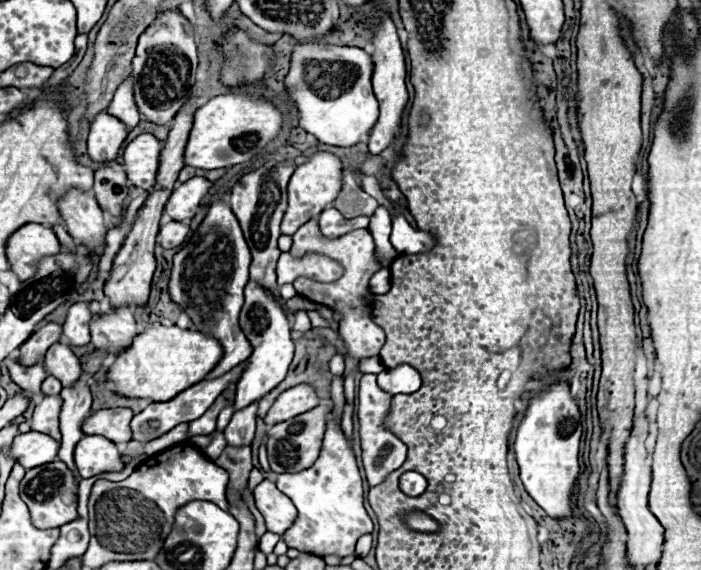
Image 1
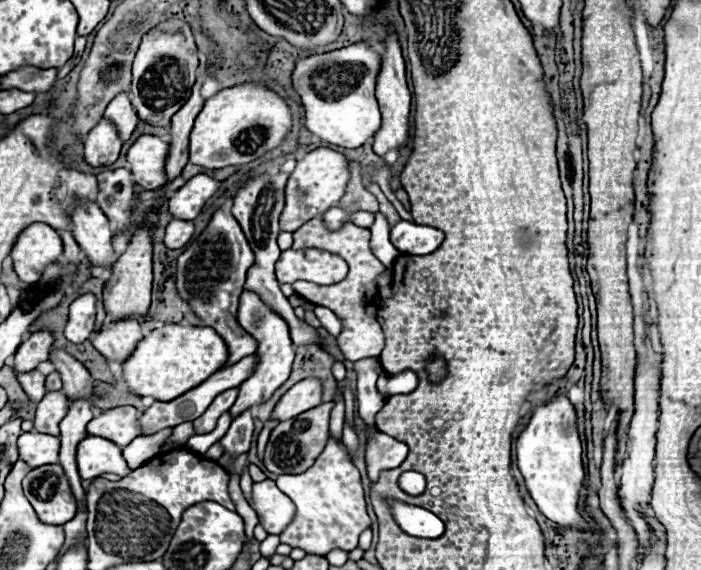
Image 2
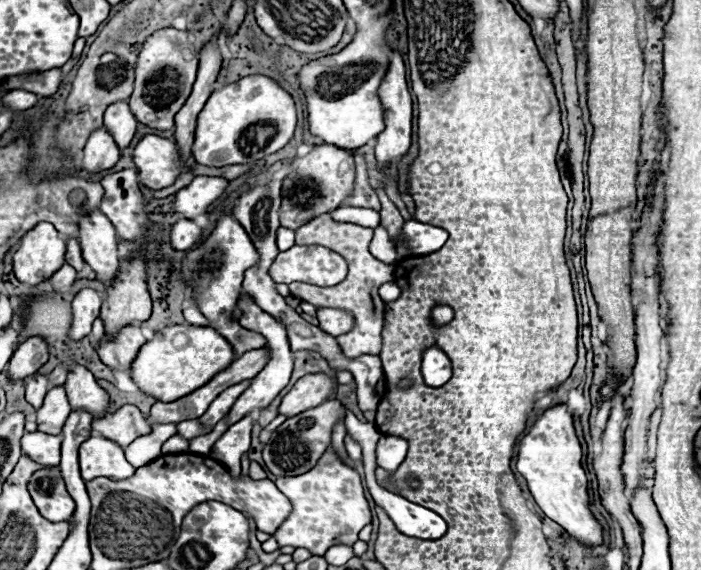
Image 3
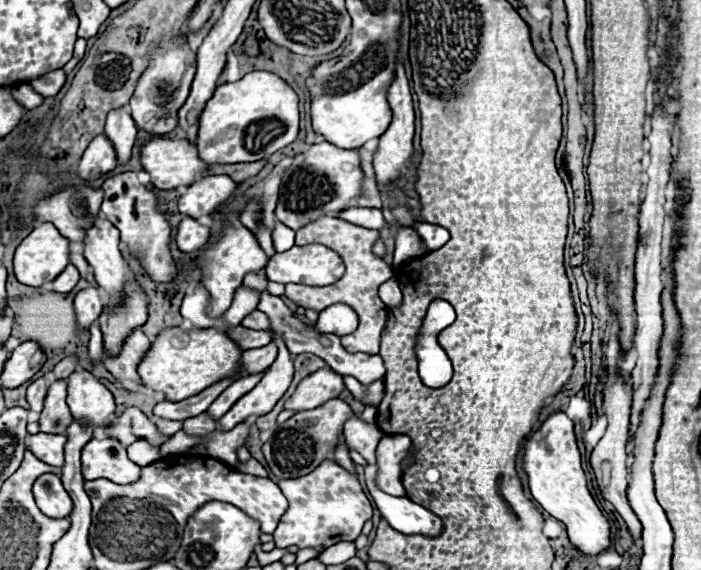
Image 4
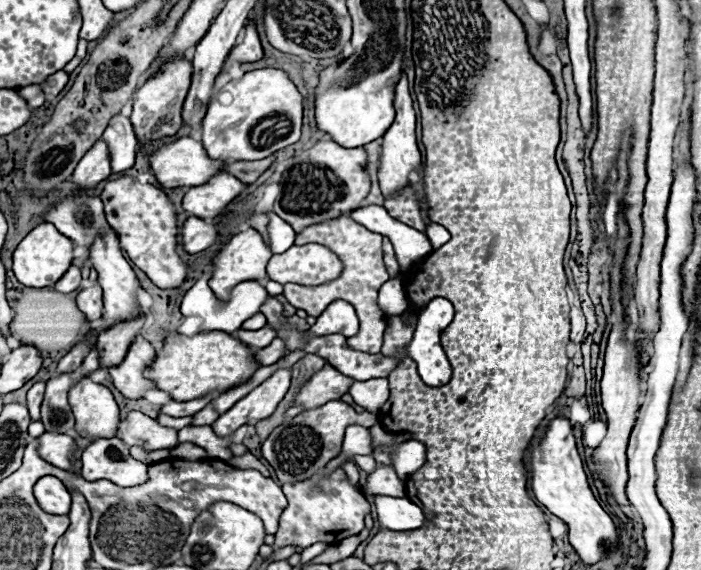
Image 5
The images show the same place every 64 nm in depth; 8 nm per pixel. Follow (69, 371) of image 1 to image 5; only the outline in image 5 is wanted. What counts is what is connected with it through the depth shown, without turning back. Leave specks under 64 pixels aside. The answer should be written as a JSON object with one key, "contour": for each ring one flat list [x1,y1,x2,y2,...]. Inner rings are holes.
{"contour":[[78,376,68,392,68,402,76,416,76,432,88,440,114,438,120,424,118,404,112,392,90,380,90,376]]}

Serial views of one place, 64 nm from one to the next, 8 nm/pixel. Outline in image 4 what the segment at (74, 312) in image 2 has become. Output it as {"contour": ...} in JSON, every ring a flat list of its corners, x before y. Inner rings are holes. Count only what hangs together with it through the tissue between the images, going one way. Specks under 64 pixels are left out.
{"contour":[[84,288,74,298,74,310,78,320,78,332,84,332,90,328,94,320,98,320,102,312,102,302,96,288]]}

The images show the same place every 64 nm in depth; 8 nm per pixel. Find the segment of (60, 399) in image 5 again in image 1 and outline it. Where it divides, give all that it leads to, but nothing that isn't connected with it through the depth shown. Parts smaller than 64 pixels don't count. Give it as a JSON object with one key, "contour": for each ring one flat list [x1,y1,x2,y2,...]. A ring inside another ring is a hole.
{"contour":[[46,396,32,414,32,430,42,432,52,436,54,440,60,440,60,430,58,430,58,416,60,416,62,400,60,396]]}

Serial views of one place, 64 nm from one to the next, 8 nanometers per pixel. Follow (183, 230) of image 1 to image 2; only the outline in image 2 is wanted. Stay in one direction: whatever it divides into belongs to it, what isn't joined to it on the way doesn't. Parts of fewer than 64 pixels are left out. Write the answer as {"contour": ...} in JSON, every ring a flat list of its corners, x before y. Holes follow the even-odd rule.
{"contour":[[172,220,166,226,166,234,164,234,164,244,166,248,182,248,184,244,190,242,194,234,194,224,186,222,186,220]]}

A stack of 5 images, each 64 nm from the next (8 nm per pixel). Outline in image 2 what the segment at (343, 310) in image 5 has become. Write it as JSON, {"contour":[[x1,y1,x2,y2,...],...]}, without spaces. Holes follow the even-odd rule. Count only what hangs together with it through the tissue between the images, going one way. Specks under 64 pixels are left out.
{"contour":[[316,306,316,308,314,308,314,314,318,316,318,320,322,322,322,326,324,326,330,334,338,336,338,332,342,330,342,322,340,322,340,318,338,318,332,310,328,310,328,308,324,308,324,306]]}

